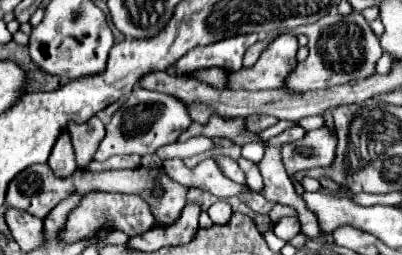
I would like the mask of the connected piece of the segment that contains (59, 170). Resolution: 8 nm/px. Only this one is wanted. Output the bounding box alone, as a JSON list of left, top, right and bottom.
[48,132,76,178]

